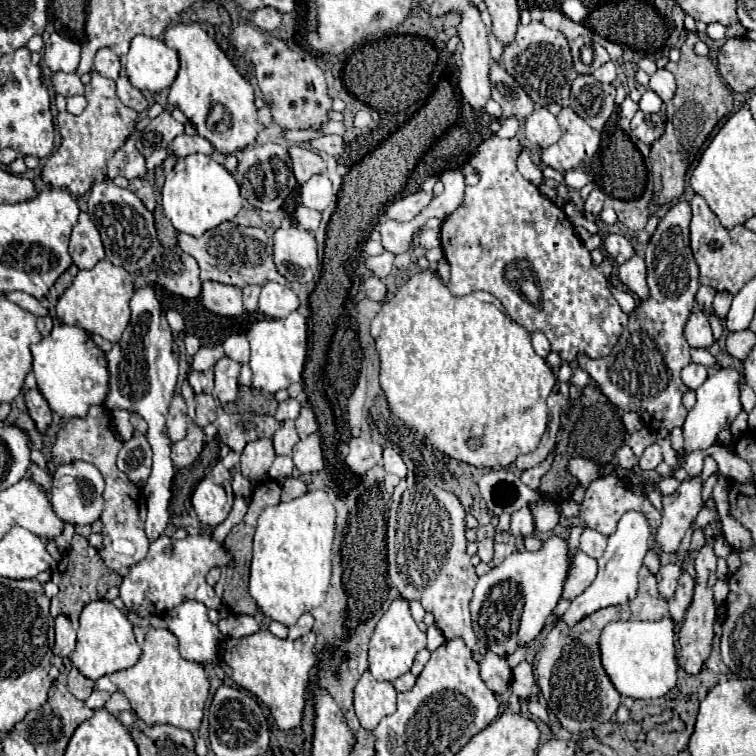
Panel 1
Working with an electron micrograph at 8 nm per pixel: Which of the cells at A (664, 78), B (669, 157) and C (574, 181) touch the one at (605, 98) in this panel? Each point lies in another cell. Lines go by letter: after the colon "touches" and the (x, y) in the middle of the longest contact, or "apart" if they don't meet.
A: apart
B: apart
C: apart

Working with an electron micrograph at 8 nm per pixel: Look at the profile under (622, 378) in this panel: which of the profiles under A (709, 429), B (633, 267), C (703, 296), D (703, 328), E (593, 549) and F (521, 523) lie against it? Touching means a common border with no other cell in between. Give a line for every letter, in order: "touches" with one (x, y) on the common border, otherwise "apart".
A: touches (685, 418)
B: touches (647, 283)
C: touches (695, 295)
D: touches (684, 328)
E: apart
F: apart

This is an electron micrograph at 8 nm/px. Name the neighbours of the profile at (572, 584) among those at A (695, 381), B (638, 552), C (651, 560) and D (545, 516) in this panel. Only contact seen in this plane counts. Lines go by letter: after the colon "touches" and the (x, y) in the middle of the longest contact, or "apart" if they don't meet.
A: apart
B: touches (590, 582)
C: apart
D: apart

